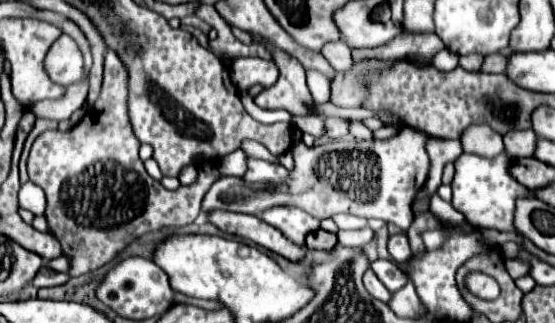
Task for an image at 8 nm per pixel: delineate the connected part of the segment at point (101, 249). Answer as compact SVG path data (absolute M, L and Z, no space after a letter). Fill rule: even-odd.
M115 50L105 54L103 92L83 120L67 132L43 132L31 148L27 160L29 180L43 188L47 196L45 218L51 234L61 242L63 254L71 258L69 276L81 276L111 262L125 246L147 232L161 228L187 226L199 210L205 192L221 176L215 164L201 164L199 178L191 186L169 192L171 206L153 204L147 198L153 190L153 178L145 172L139 158L139 140L129 122L129 72Z

